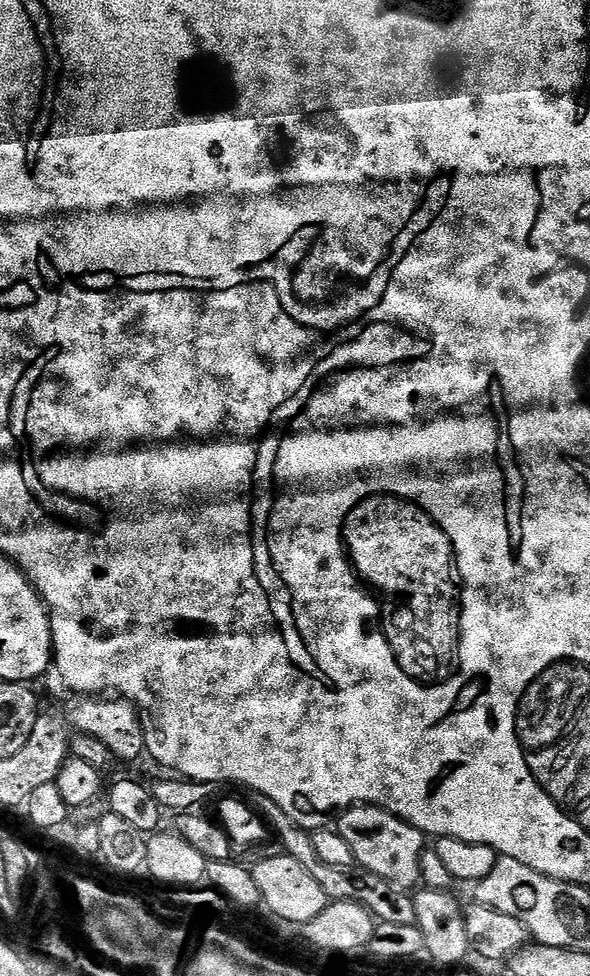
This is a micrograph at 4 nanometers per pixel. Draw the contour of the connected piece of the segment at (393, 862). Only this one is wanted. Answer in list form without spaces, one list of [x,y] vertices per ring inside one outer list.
[[[358,804],[354,808],[346,808],[339,813],[338,820],[339,834],[346,838],[346,842],[354,850],[356,864],[361,869],[378,874],[397,886],[421,883],[420,859],[426,851],[426,837],[423,832],[408,824],[401,816],[374,804]]]

